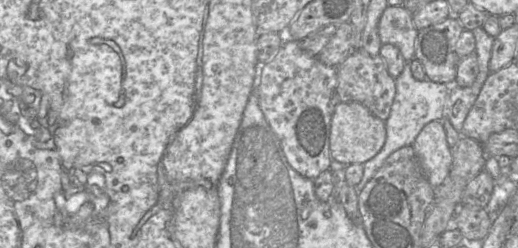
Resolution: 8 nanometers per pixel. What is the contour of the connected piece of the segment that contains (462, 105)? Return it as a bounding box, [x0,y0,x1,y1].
[354,27,494,194]

